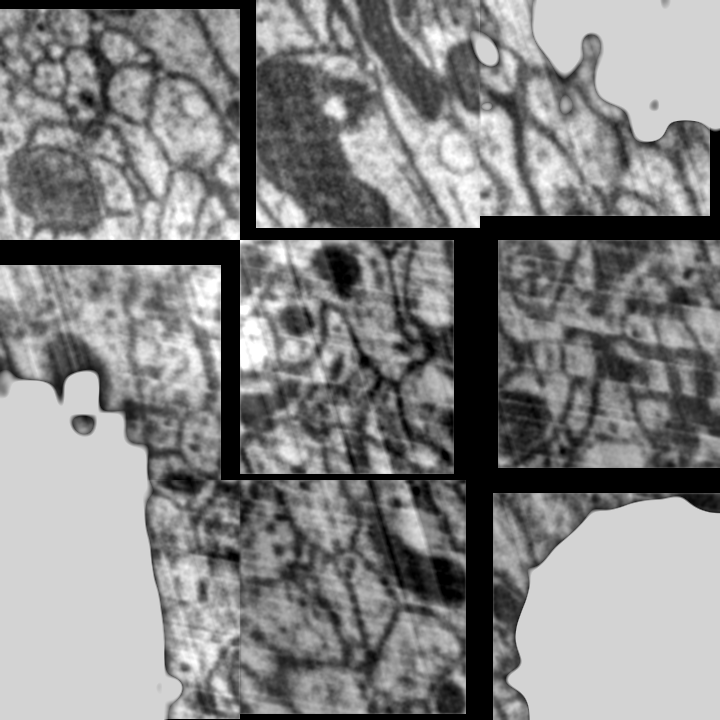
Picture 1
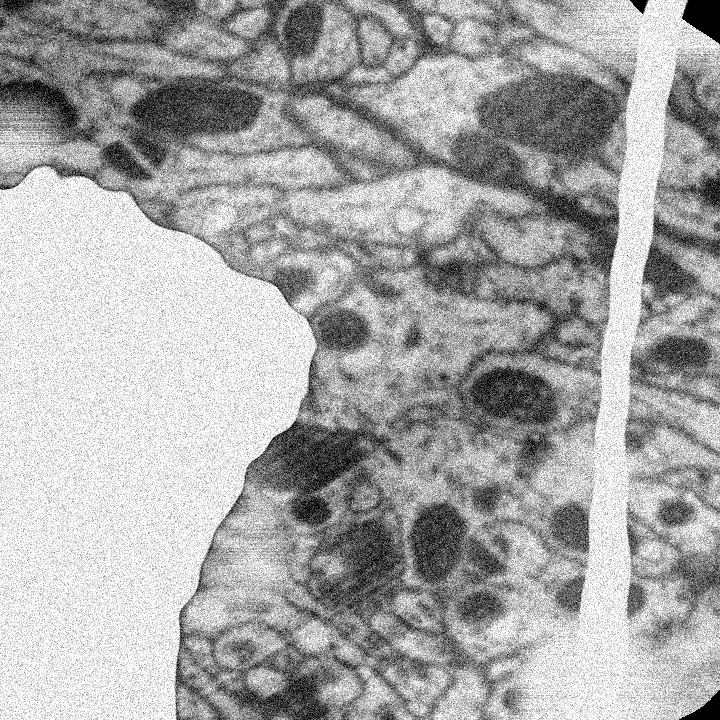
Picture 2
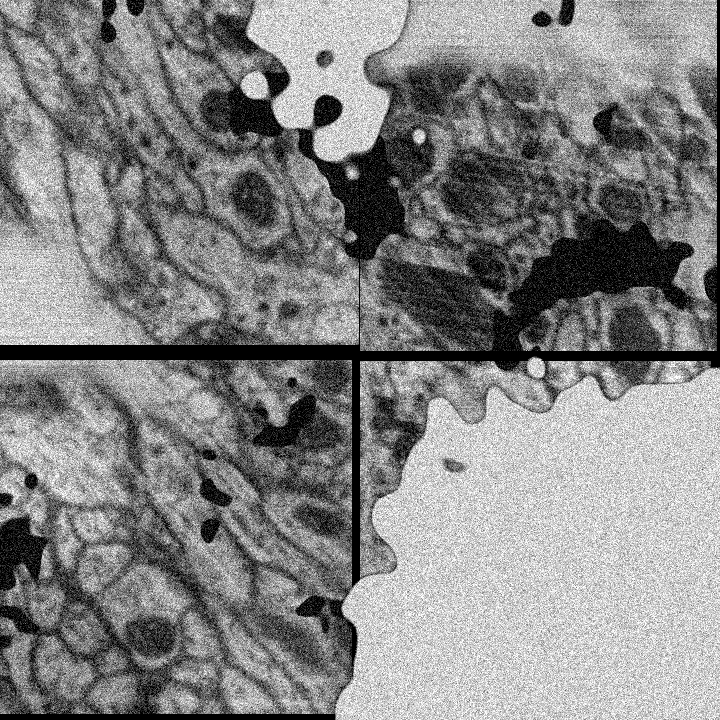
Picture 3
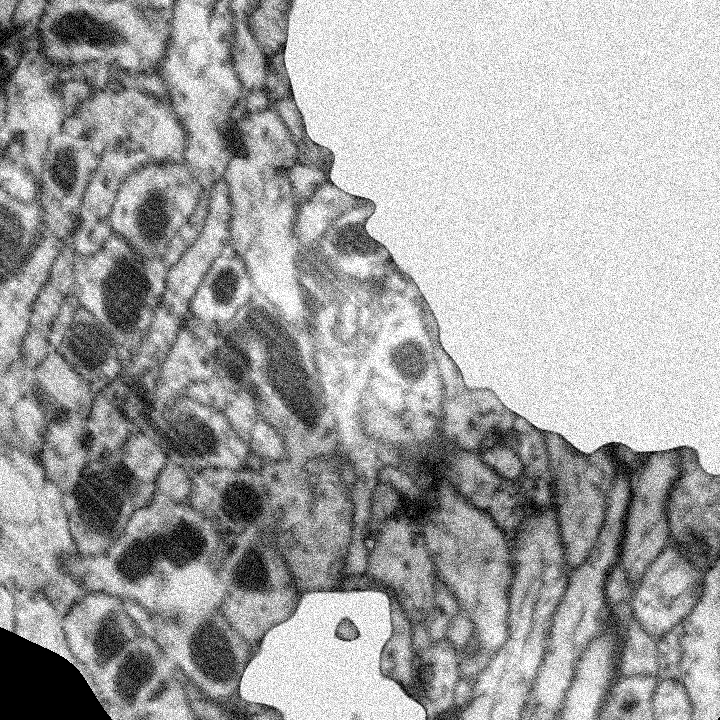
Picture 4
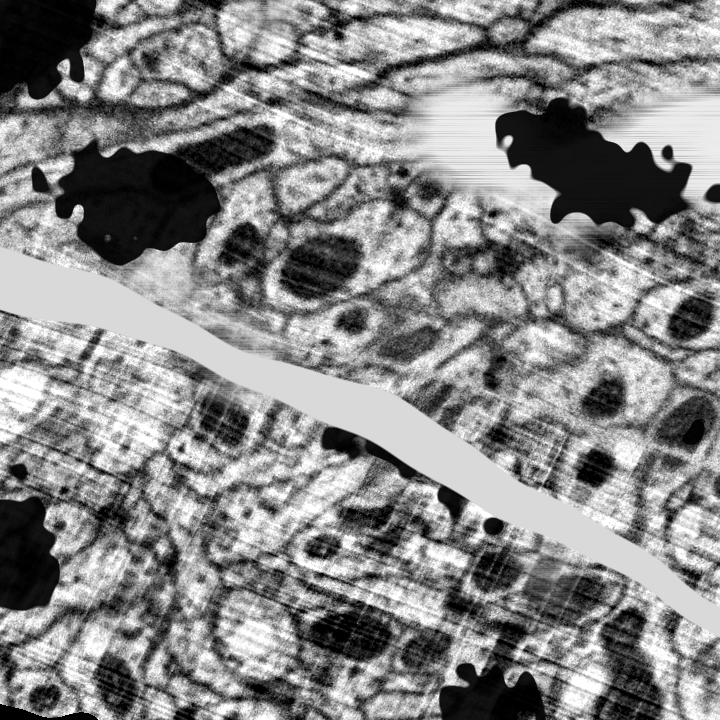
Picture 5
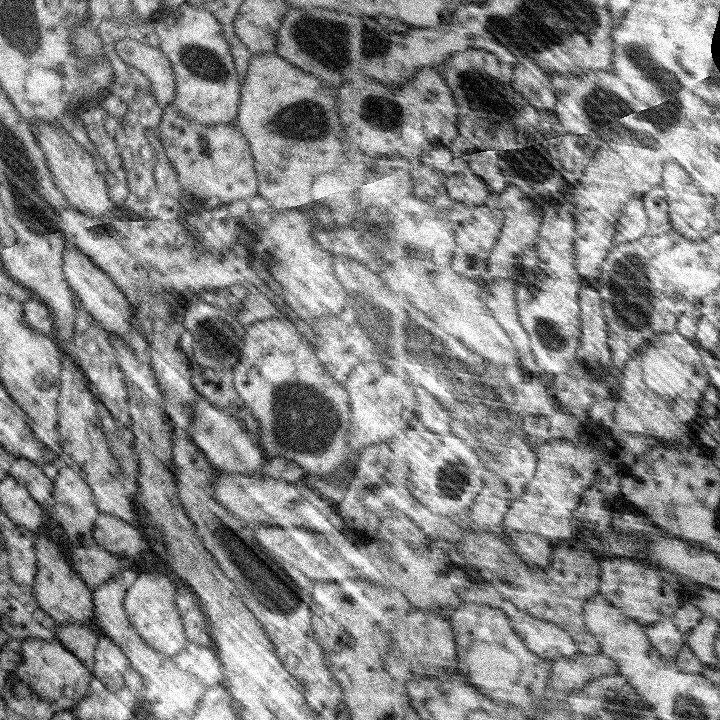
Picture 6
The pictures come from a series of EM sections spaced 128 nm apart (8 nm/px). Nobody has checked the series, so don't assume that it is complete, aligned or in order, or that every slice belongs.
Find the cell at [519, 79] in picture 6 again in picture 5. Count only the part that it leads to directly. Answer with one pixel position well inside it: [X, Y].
[548, 645]

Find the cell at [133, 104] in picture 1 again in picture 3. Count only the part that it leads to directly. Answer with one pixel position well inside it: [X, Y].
[97, 566]

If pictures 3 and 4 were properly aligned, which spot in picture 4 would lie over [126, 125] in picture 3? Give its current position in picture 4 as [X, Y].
[454, 677]

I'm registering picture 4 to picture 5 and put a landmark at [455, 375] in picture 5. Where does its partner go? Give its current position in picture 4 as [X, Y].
[321, 436]

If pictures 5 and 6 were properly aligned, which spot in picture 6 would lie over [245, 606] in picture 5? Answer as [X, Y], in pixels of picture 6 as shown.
[636, 392]

